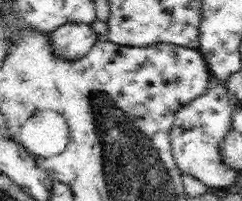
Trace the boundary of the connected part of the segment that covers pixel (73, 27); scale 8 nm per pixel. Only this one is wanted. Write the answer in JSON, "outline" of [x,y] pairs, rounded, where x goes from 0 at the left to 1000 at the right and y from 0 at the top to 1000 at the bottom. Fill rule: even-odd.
{"outline":[[[264,114],[207,174],[215,259],[273,303],[339,299],[405,204],[372,114]]]}

